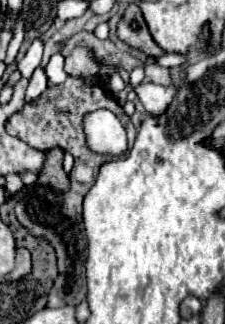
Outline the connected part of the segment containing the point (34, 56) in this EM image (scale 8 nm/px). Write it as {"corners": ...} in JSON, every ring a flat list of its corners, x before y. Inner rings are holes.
{"corners":[[35,39,33,43,31,43,31,47,27,49,27,53,25,53,25,57,17,63,17,69,21,71,21,75,23,77,31,77,33,75,33,71,35,71,35,67,41,63,41,55,43,55,43,43,39,41,39,39]]}

